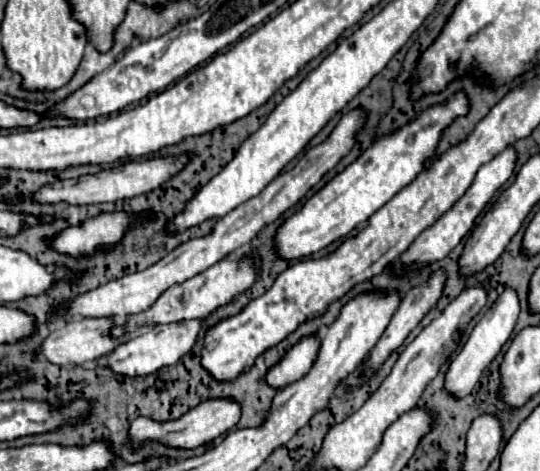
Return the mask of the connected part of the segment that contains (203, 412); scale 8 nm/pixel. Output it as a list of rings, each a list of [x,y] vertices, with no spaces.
[[[203,401],[201,405],[193,407],[189,413],[185,413],[183,417],[179,417],[175,421],[161,423],[161,421],[153,421],[149,417],[137,417],[129,427],[127,439],[129,439],[131,447],[137,447],[139,443],[155,441],[155,443],[161,443],[161,445],[173,447],[173,449],[197,449],[199,445],[211,443],[221,433],[235,427],[239,421],[239,413],[241,413],[241,409],[235,401]]]

